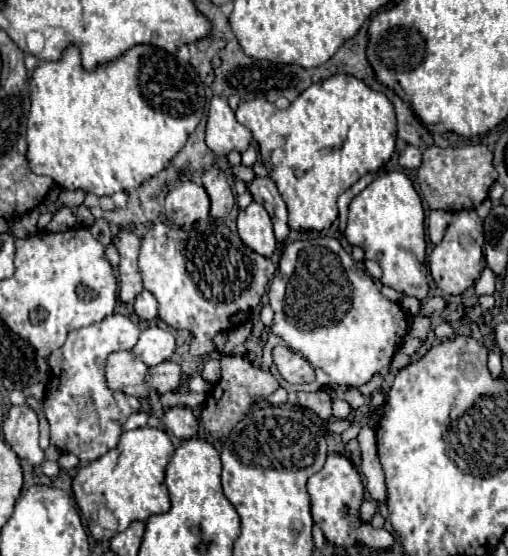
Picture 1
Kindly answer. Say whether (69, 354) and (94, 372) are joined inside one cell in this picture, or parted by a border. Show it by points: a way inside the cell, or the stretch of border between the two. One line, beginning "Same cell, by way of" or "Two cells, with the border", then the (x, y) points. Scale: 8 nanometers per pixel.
Same cell, by way of (80, 367)

